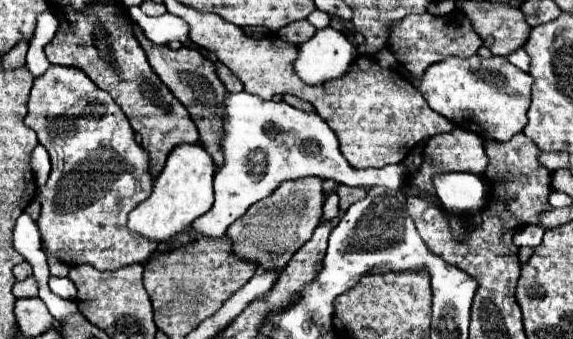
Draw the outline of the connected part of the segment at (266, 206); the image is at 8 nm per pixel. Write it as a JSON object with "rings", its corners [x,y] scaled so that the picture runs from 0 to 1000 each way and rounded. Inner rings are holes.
{"rings":[[[525,525],[494,537],[476,572],[442,602],[407,667],[400,667],[396,696],[407,708],[407,737],[424,767],[449,767],[459,796],[469,785],[497,785],[504,761],[539,708],[553,655],[564,643],[564,531],[560,525]]]}

